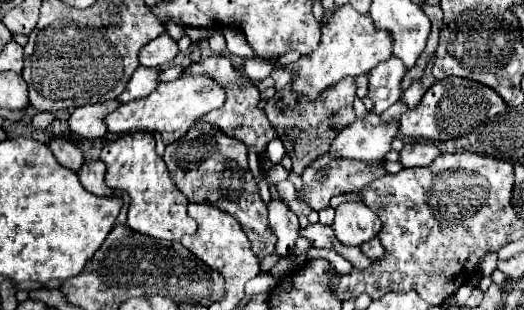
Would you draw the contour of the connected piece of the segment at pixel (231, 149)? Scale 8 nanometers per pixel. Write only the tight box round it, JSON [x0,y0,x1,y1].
[162,123,274,257]

